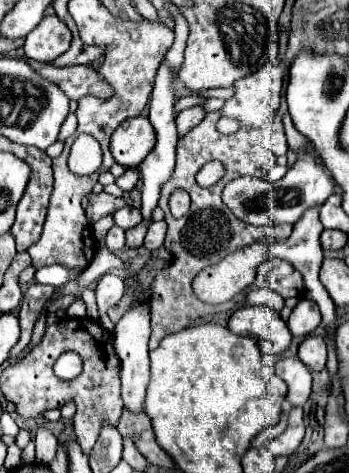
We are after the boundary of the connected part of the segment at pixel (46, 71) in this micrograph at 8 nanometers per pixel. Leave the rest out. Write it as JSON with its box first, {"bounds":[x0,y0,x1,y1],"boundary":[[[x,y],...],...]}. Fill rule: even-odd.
{"bounds":[39,65,115,99],"boundary":[[[43,65],[39,75],[47,77],[51,83],[59,85],[69,99],[81,99],[85,95],[93,95],[99,99],[111,99],[115,95],[113,87],[107,85],[99,71],[91,65],[75,65],[75,67],[55,67]]]}

